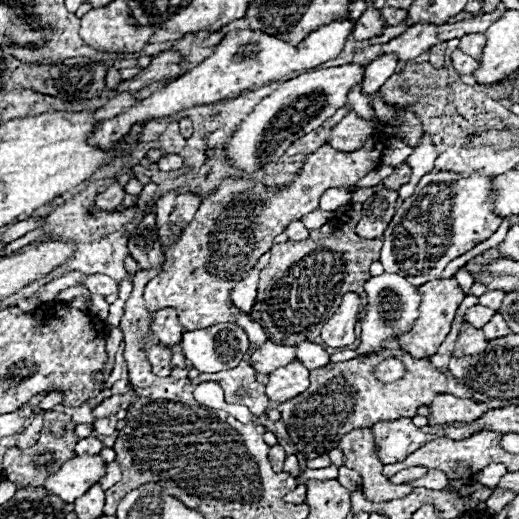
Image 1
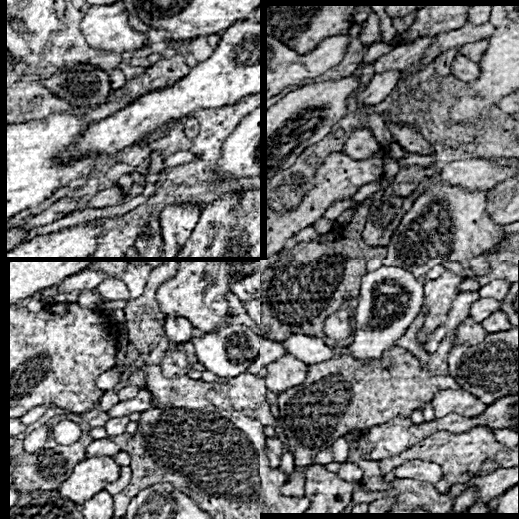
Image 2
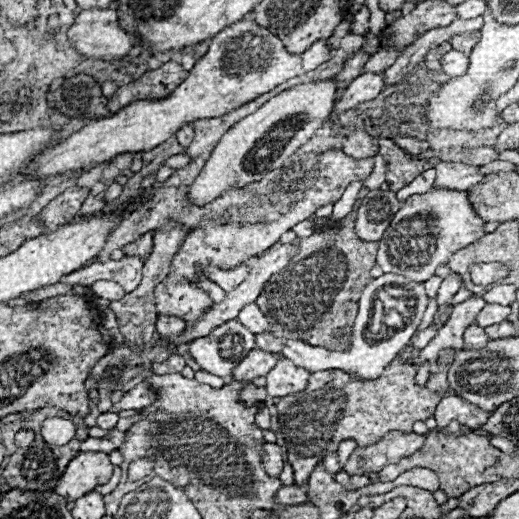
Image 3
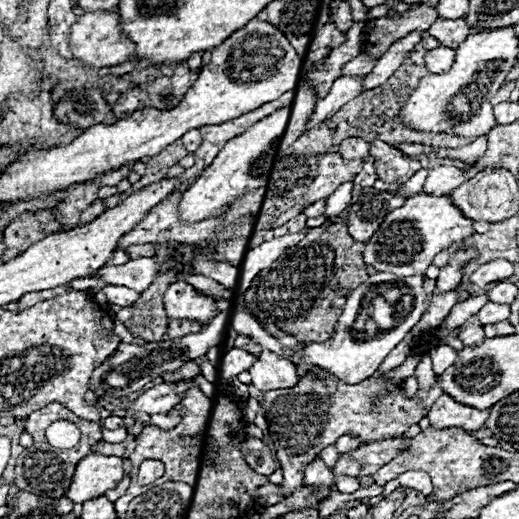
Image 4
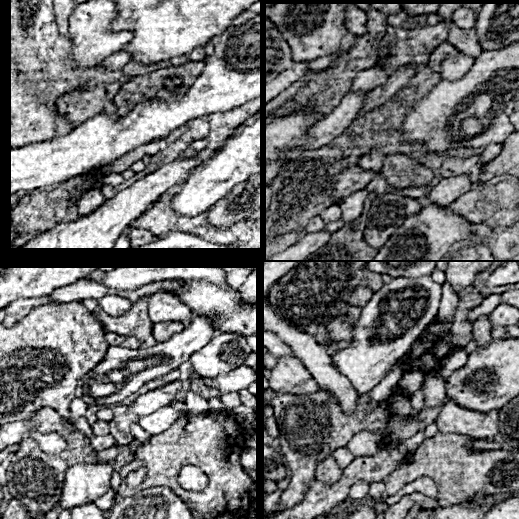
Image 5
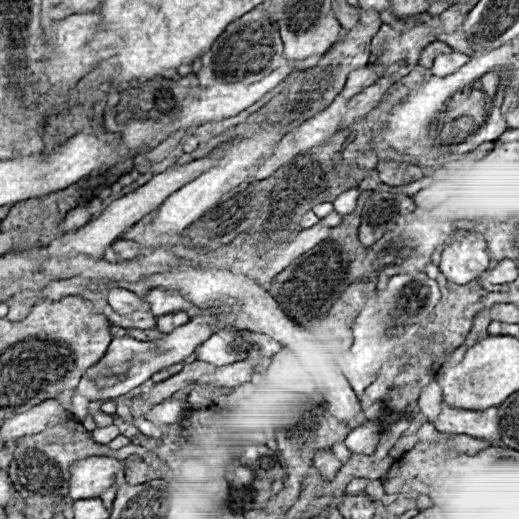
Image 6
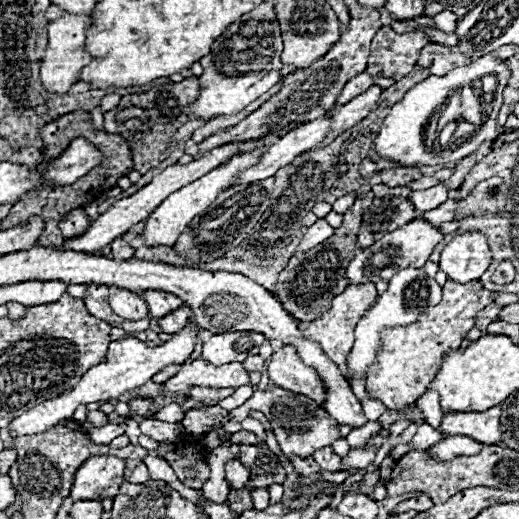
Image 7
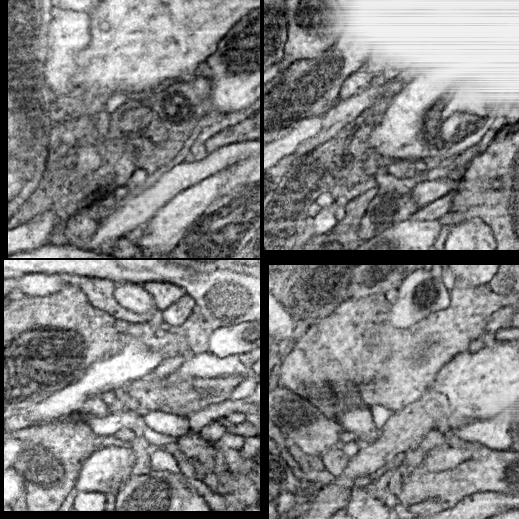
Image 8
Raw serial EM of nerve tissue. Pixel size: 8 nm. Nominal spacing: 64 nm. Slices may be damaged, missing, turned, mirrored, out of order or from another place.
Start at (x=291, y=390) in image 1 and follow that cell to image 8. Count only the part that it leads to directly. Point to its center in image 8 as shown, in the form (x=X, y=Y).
(x=352, y=359)

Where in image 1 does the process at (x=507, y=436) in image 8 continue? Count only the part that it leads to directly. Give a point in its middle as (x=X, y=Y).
(x=446, y=409)

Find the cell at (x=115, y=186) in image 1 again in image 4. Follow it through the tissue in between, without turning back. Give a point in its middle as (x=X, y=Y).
(x=94, y=211)

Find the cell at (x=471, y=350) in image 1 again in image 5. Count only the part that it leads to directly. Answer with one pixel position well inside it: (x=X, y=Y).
(x=482, y=327)

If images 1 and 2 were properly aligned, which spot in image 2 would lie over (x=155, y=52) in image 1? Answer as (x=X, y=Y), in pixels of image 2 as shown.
(x=161, y=49)

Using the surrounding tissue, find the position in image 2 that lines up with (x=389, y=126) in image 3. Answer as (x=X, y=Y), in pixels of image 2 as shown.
(x=396, y=132)

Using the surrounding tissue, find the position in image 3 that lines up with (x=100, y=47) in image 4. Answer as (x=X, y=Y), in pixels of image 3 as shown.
(x=93, y=45)

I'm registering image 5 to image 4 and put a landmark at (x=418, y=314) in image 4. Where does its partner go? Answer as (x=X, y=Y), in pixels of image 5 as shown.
(x=428, y=318)

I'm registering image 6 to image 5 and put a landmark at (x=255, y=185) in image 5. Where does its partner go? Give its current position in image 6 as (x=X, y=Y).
(x=244, y=197)

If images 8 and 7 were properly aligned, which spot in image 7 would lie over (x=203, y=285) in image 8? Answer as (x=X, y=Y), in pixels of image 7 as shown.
(x=199, y=294)

